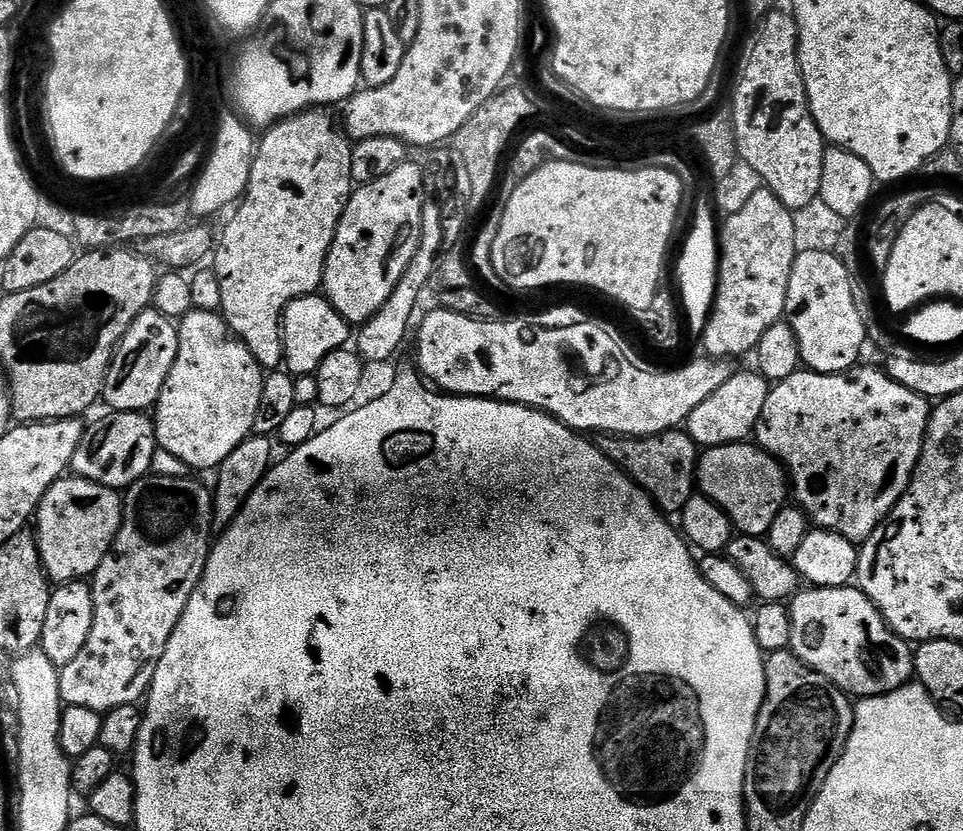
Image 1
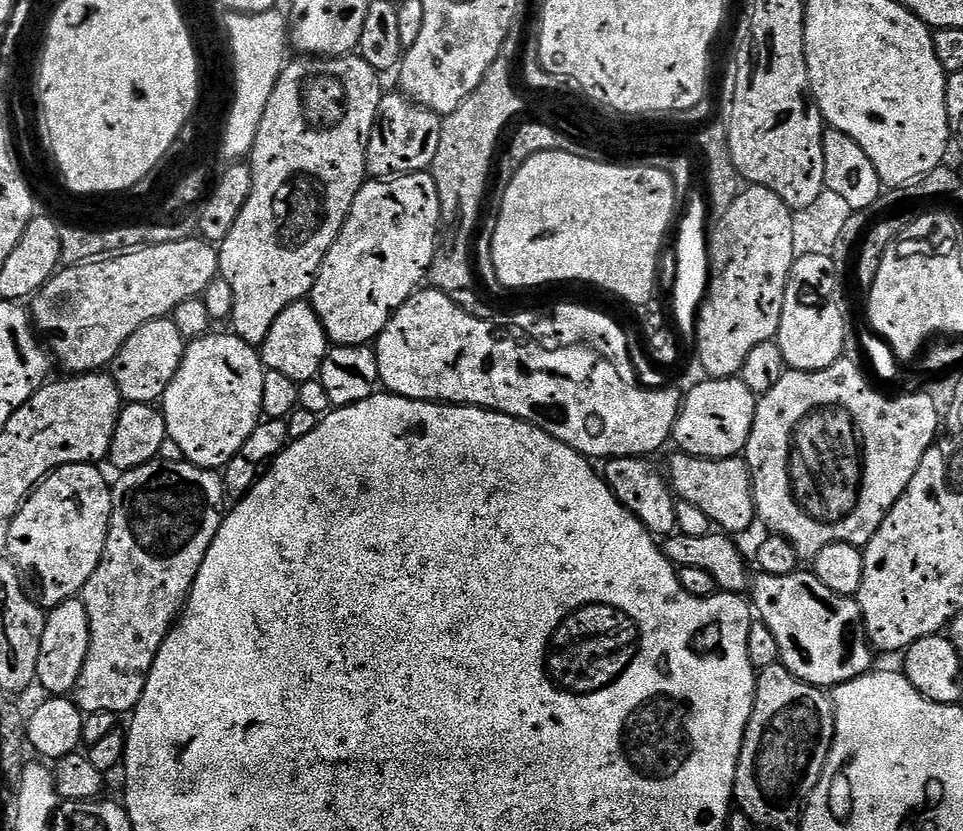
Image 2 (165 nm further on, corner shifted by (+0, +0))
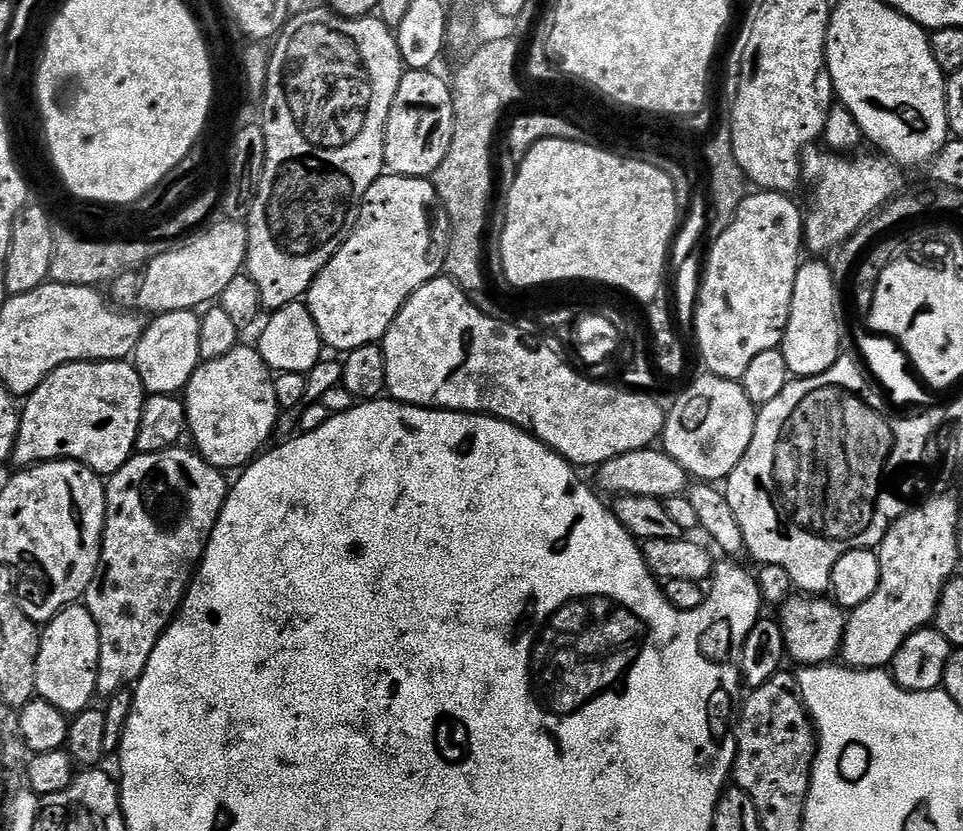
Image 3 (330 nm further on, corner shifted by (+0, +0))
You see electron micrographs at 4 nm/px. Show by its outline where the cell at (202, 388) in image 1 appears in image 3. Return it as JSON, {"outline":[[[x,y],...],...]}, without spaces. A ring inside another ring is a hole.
{"outline":[[[237,346],[222,358],[200,363],[182,393],[184,413],[188,419],[187,429],[194,434],[195,451],[207,464],[212,464],[221,470],[243,469],[261,455],[266,448],[264,443],[277,431],[277,421],[282,415],[278,398],[274,394],[274,376],[267,362],[260,357],[255,347],[244,347]]]}

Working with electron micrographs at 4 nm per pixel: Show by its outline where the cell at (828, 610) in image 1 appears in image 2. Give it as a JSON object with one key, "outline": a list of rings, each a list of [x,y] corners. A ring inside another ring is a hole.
{"outline":[[[797,570],[785,576],[760,572],[757,580],[755,577],[754,583],[751,585],[750,600],[759,619],[776,635],[782,663],[799,680],[805,680],[815,688],[832,690],[838,684],[845,684],[873,671],[874,649],[868,638],[868,630],[864,626],[864,615],[860,609],[859,599],[843,596],[830,590],[830,586],[826,586],[816,577],[815,571],[804,571]]]}

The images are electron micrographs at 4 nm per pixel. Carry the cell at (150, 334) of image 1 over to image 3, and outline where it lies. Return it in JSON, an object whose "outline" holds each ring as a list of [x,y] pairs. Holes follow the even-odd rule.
{"outline":[[[195,311],[162,312],[147,325],[134,353],[134,363],[144,383],[145,393],[171,396],[183,393],[194,370],[202,363],[198,350],[200,316]]]}

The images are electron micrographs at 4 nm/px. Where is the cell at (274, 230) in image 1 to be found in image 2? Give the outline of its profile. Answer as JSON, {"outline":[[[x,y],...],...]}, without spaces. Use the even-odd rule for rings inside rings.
{"outline":[[[307,54],[297,55],[289,59],[284,65],[282,74],[274,86],[274,94],[270,94],[270,102],[266,102],[266,114],[262,114],[262,122],[258,126],[258,138],[254,138],[250,163],[252,166],[252,193],[242,206],[242,214],[238,214],[238,222],[234,222],[234,230],[226,234],[224,240],[219,241],[218,251],[220,253],[219,275],[225,276],[234,289],[234,310],[230,328],[235,335],[241,336],[246,343],[259,346],[264,343],[266,334],[270,334],[270,326],[274,326],[274,318],[286,310],[286,306],[299,304],[305,298],[311,297],[312,288],[316,284],[316,279],[320,273],[322,262],[334,246],[342,226],[348,221],[350,206],[354,206],[354,198],[358,190],[364,185],[366,179],[366,154],[368,153],[368,140],[372,136],[372,131],[376,129],[376,115],[380,112],[380,89],[381,73],[376,68],[366,62],[359,54],[349,54],[346,56],[309,56]]]}

